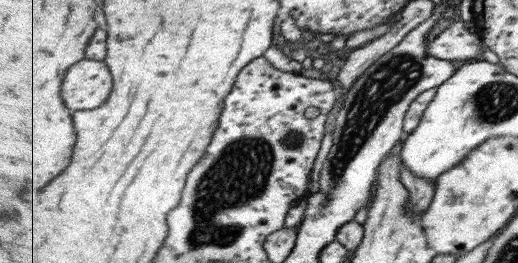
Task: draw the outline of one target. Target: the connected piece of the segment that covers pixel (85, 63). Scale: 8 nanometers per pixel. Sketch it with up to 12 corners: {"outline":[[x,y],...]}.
{"outline":[[82,60],[62,88],[71,111],[94,110],[113,94],[104,61]]}

